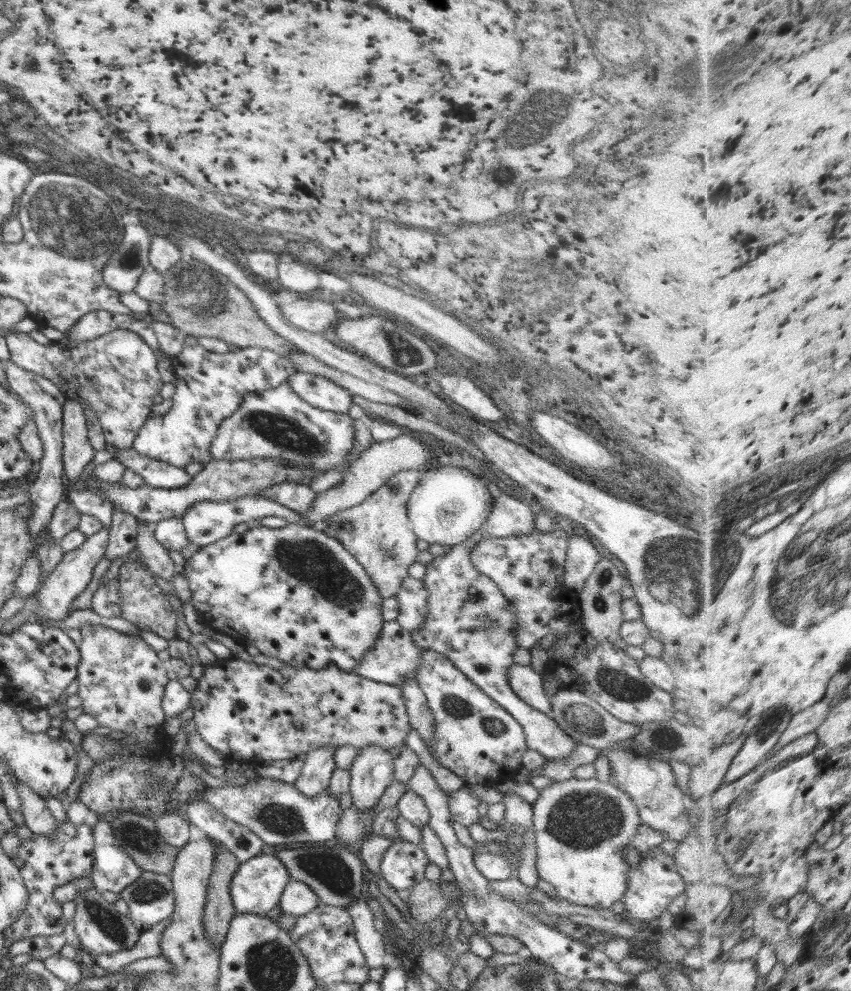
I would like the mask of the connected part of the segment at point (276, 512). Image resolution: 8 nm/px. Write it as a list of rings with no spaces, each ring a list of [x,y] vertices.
[[[262,495],[256,496],[241,496],[240,498],[233,498],[232,500],[214,502],[205,500],[202,502],[195,502],[192,506],[189,506],[181,518],[184,525],[184,532],[188,536],[188,541],[191,542],[191,546],[194,548],[200,548],[213,542],[220,541],[222,538],[226,538],[233,533],[234,526],[236,524],[242,524],[246,522],[250,525],[260,525],[261,520],[264,517],[277,516],[283,518],[290,524],[297,524],[298,526],[313,527],[303,515],[286,508],[281,504],[278,504],[274,500],[270,500]]]

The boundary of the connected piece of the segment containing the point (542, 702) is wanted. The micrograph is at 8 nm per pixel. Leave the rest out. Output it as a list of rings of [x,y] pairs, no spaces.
[[[514,663],[508,671],[508,684],[520,700],[524,700],[539,712],[550,714],[552,710],[551,697],[545,692],[542,675],[533,668]]]

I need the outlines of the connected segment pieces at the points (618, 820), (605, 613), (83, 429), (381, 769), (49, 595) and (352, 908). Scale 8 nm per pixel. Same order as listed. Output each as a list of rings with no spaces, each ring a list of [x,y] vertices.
[[[572,778],[570,780],[564,780],[564,782],[552,782],[550,786],[539,790],[538,798],[532,803],[533,810],[533,826],[532,831],[536,838],[536,849],[538,857],[536,859],[536,870],[539,878],[552,884],[555,888],[556,894],[559,898],[563,898],[572,904],[579,904],[580,906],[589,906],[590,908],[611,908],[611,906],[620,900],[626,894],[629,885],[629,864],[624,859],[624,847],[627,847],[632,843],[632,839],[636,836],[638,826],[643,824],[635,802],[620,788],[612,786],[610,782],[601,782],[596,778],[590,778],[586,780]]]
[[[601,557],[592,574],[586,579],[584,588],[578,593],[581,623],[596,640],[613,643],[621,639],[620,627],[625,620],[621,607],[623,599],[620,590],[624,583],[624,572],[621,566],[615,560]]]
[[[66,399],[63,406],[63,472],[66,481],[80,489],[80,476],[95,453],[88,440],[90,417],[83,406]]]
[[[368,745],[358,752],[349,769],[349,792],[352,804],[367,812],[375,808],[388,786],[393,782],[393,757],[382,747]]]
[[[102,528],[92,536],[87,537],[82,546],[64,554],[59,565],[42,580],[41,589],[38,593],[40,607],[36,609],[34,615],[36,618],[40,617],[47,621],[61,621],[70,614],[72,602],[90,584],[94,568],[102,560],[108,543],[109,529]]]
[[[358,899],[347,904],[352,917],[355,937],[369,968],[380,968],[384,964],[385,942],[383,934],[376,927],[375,916],[366,900]]]

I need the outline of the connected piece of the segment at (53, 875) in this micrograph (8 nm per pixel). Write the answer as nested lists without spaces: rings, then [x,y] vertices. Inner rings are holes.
[[[71,821],[58,823],[52,837],[34,835],[21,843],[12,862],[19,868],[26,890],[28,902],[26,912],[22,912],[2,933],[13,941],[33,936],[54,936],[63,932],[65,920],[62,916],[62,904],[54,897],[55,888],[69,883],[73,878],[89,876],[93,869],[94,825],[73,824]]]

